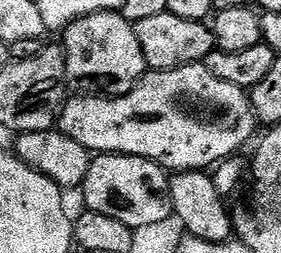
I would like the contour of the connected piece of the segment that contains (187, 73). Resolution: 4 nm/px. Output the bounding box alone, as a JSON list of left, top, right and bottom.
[58,62,258,174]

